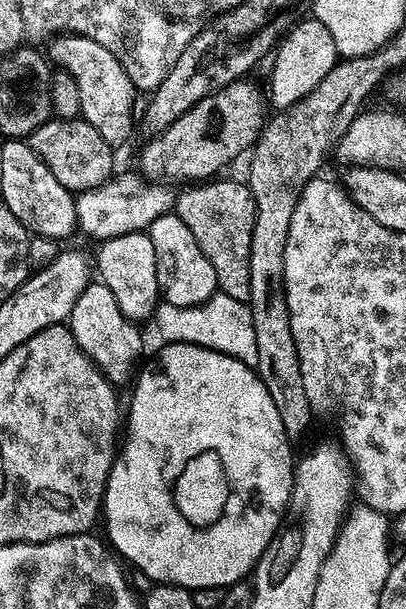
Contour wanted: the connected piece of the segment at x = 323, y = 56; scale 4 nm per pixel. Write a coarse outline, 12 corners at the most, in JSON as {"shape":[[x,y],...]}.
{"shape":[[296,23],[274,51],[270,103],[288,108],[339,61],[325,24]]}

